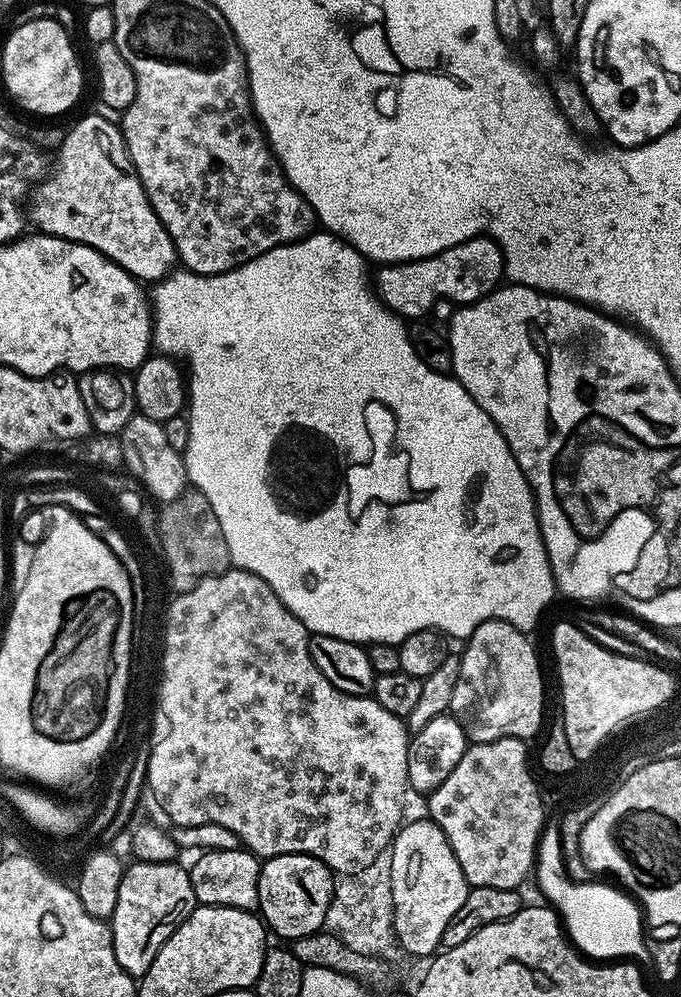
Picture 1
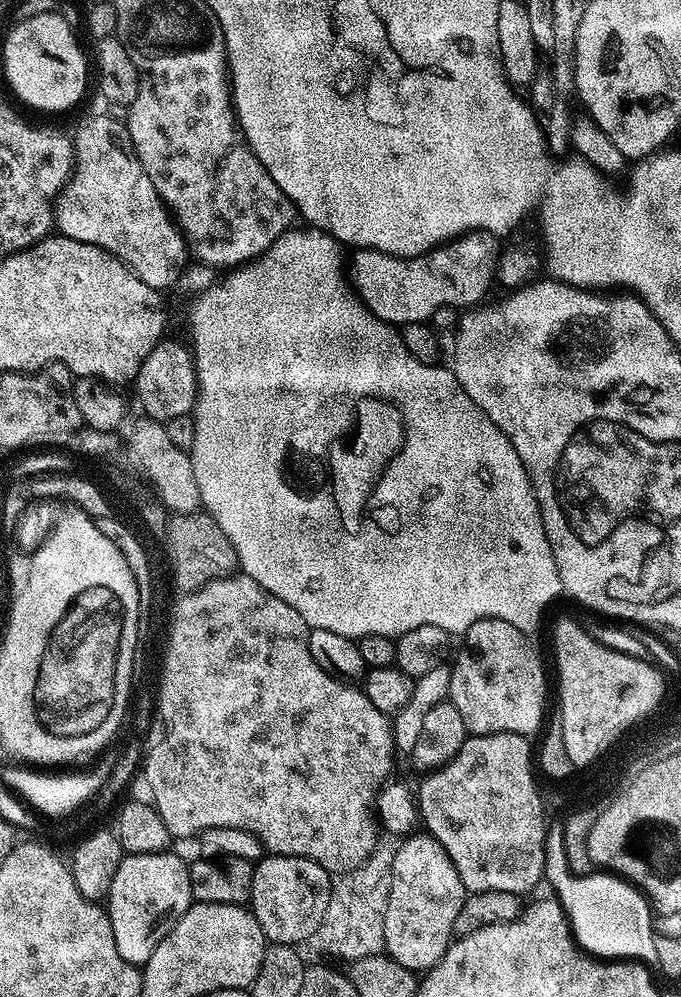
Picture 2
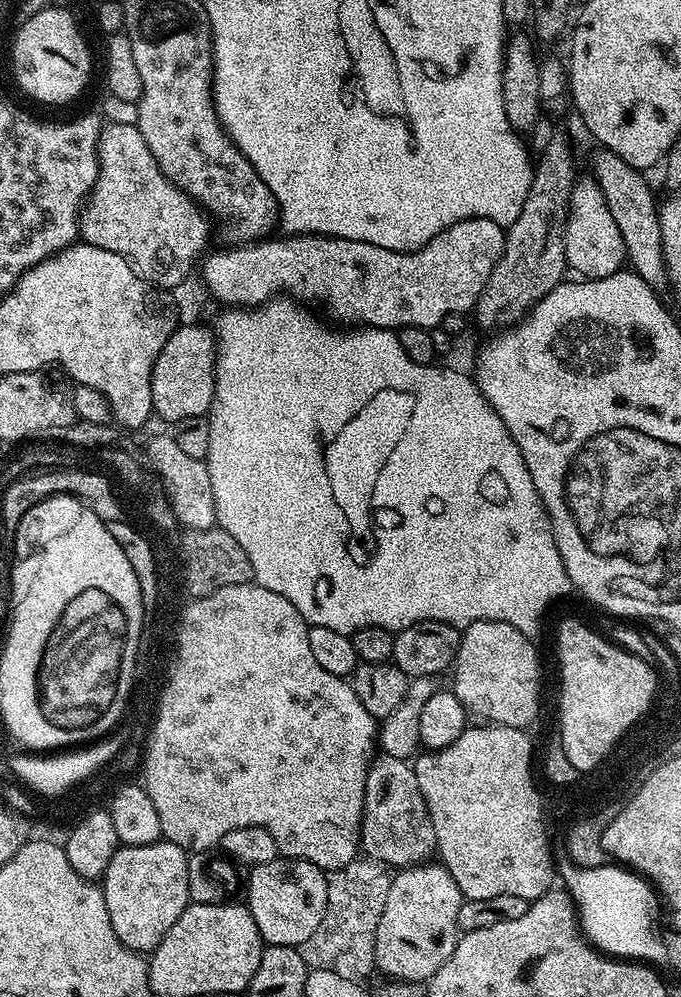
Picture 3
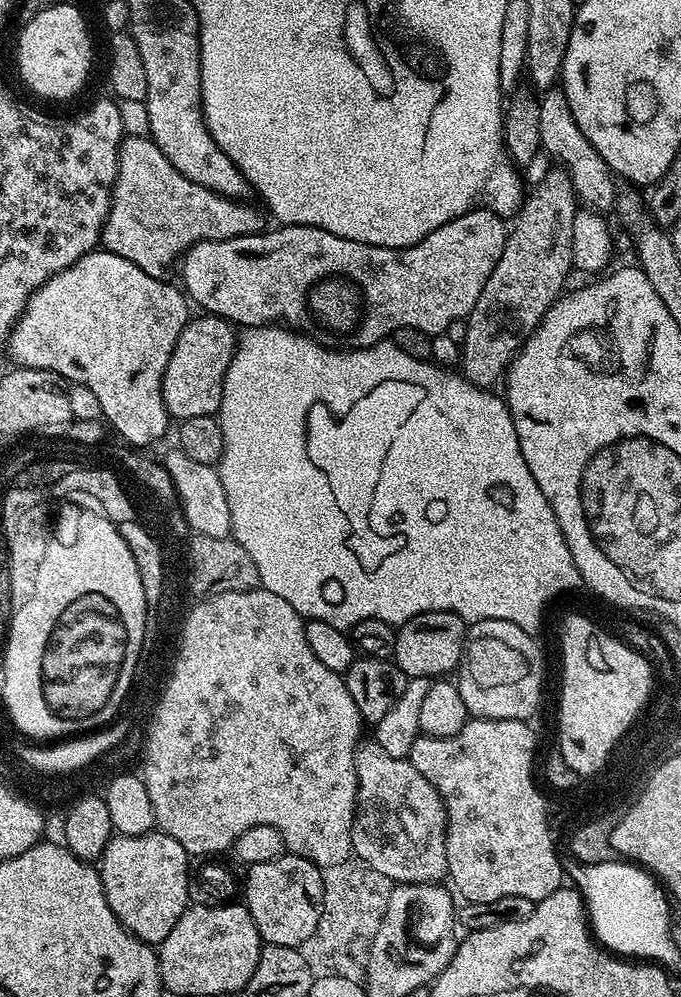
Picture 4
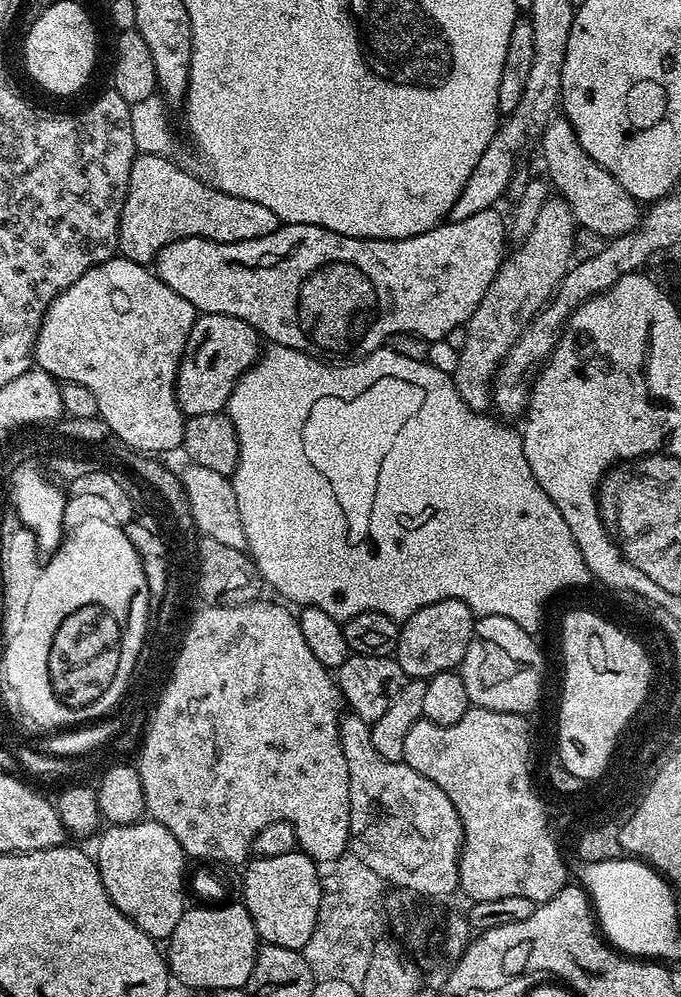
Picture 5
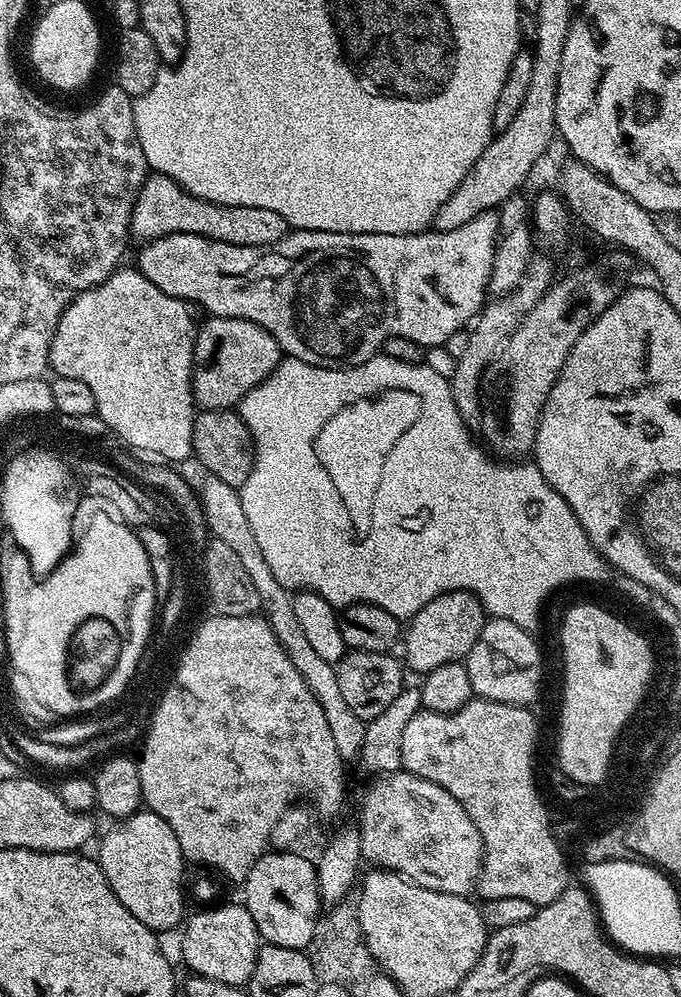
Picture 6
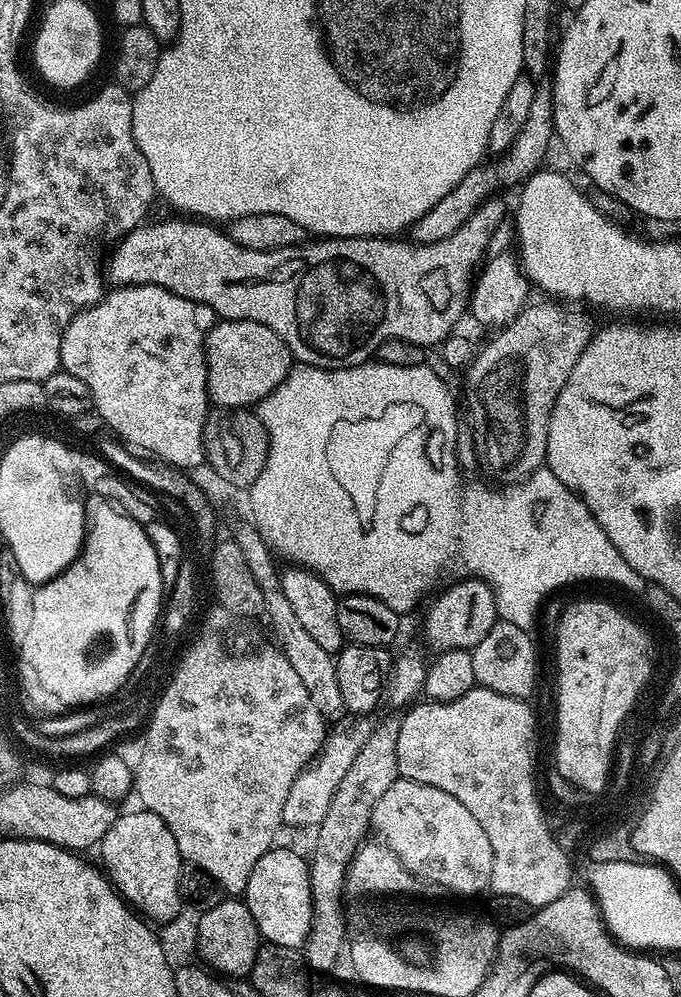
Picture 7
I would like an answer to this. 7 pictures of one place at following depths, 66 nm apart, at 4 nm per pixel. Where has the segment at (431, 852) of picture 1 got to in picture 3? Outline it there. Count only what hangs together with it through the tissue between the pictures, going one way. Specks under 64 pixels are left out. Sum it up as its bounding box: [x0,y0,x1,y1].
[376,862,465,981]

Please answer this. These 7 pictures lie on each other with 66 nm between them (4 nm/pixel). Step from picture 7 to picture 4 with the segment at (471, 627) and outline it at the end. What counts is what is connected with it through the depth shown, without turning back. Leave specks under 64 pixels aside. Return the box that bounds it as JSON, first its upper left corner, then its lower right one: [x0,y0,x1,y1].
[395,610,469,678]

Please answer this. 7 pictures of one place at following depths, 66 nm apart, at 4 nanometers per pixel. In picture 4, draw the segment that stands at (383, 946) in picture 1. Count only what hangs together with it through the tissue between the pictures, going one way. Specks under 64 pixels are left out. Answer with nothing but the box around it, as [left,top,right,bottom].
[299,858,394,981]

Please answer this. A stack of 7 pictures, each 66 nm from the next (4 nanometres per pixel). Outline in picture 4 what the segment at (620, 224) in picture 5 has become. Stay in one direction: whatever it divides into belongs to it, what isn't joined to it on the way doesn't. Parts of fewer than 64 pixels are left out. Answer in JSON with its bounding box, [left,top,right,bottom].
[539,86,618,212]

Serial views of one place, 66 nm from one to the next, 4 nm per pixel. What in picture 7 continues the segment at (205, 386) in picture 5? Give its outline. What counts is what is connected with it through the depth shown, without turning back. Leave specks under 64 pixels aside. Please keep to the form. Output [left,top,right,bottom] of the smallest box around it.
[204,319,294,408]

